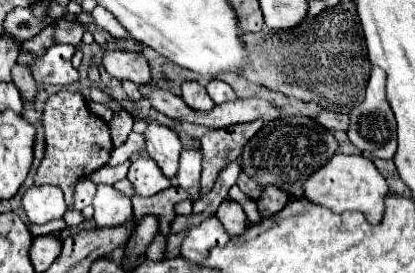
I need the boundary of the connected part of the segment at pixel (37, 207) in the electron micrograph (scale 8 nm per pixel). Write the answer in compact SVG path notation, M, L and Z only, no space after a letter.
M34 185L26 189L22 195L22 207L30 223L38 225L52 219L62 219L62 215L68 209L62 191L54 185Z

